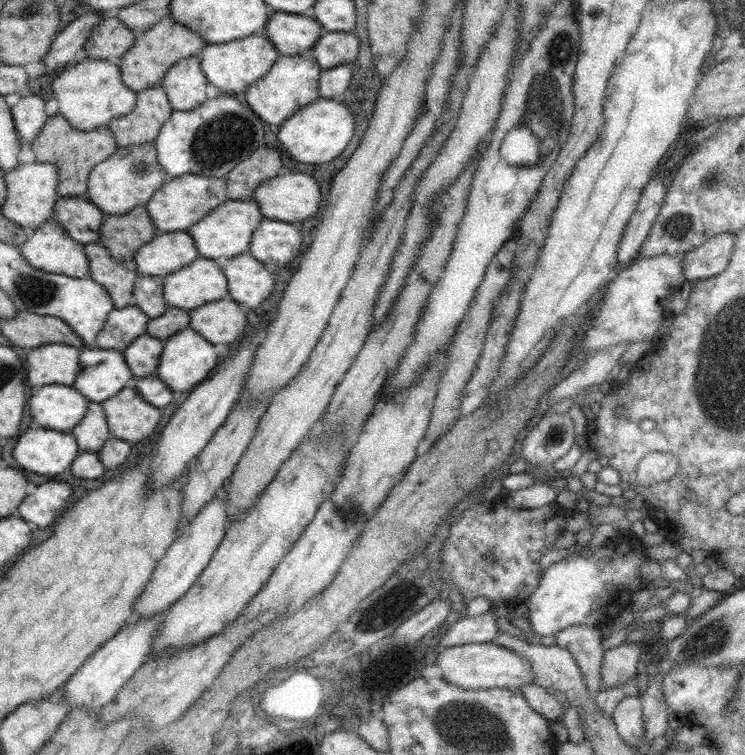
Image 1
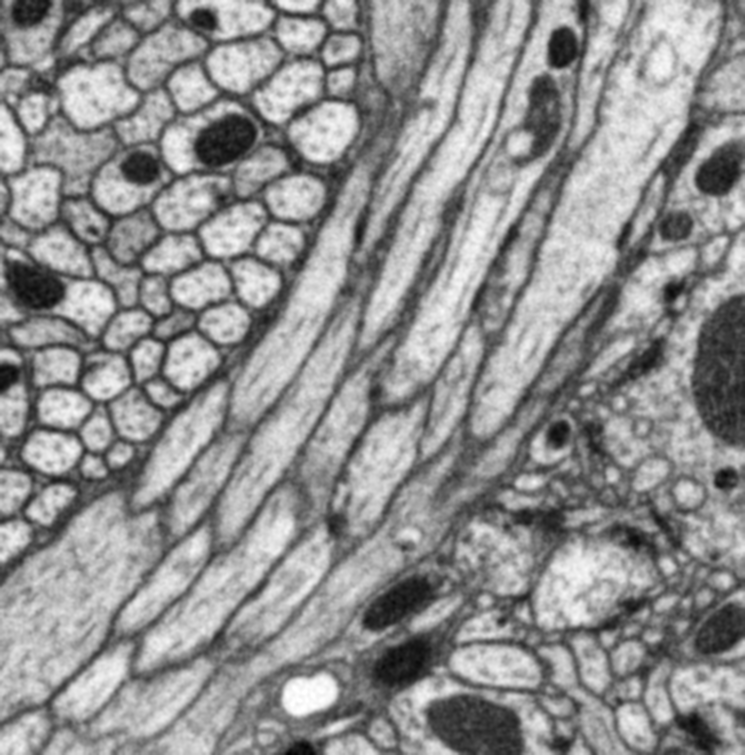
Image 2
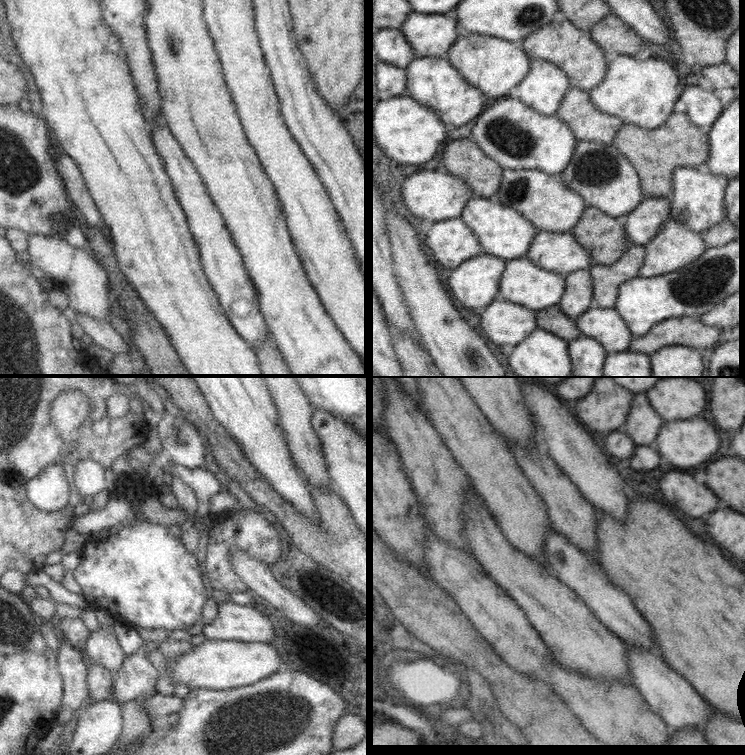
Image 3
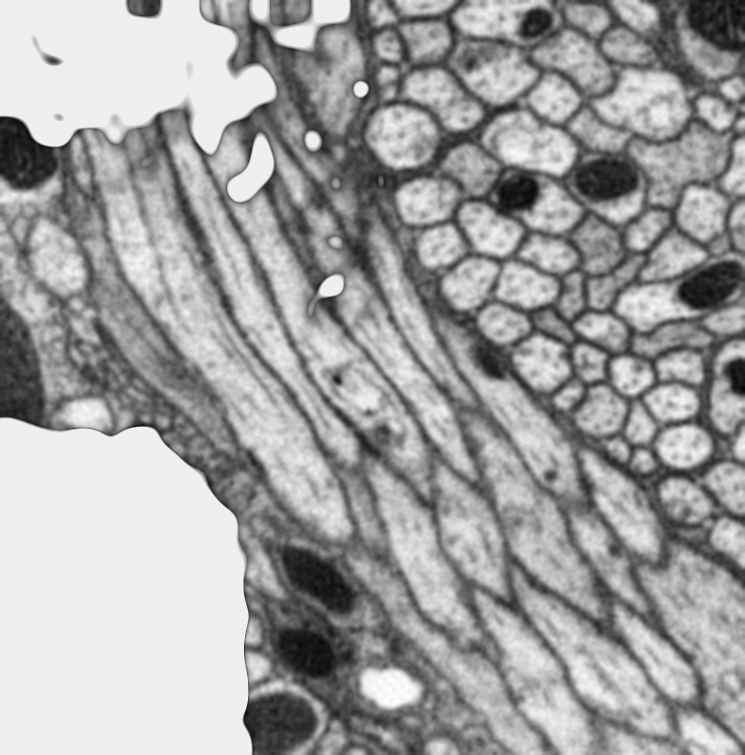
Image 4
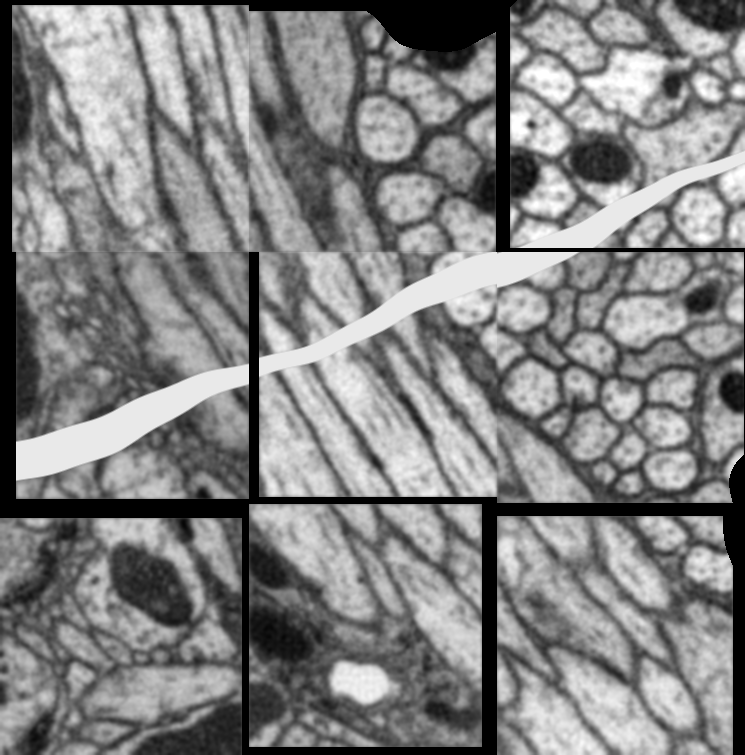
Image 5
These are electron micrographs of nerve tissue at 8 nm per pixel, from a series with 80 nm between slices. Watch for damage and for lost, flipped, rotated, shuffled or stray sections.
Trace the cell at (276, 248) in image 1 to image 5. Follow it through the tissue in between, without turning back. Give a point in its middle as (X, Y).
(420, 249)

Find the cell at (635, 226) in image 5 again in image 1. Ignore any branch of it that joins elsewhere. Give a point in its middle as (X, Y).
(82, 220)

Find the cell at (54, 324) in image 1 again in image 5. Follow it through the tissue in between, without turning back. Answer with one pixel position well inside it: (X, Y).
(666, 353)

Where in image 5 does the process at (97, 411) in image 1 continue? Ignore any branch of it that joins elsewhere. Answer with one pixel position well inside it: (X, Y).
(628, 452)

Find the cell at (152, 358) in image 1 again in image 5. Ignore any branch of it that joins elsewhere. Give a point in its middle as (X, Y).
(579, 389)

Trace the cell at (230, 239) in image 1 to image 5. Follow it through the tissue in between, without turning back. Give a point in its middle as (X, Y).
(472, 233)

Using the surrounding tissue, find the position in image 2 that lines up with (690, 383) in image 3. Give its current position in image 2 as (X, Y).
(54, 393)

